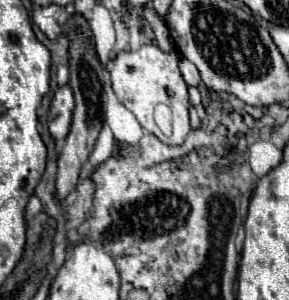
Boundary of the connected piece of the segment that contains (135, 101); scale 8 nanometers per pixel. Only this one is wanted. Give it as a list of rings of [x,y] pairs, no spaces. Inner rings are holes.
[[[142,45],[138,51],[120,51],[114,59],[106,63],[106,69],[110,73],[112,81],[112,91],[124,103],[124,107],[138,119],[138,123],[154,133],[160,141],[168,145],[182,145],[188,131],[190,131],[190,121],[188,121],[188,89],[182,79],[182,73],[178,69],[178,55],[176,51],[162,51],[158,45]],[[158,105],[168,105],[172,113],[172,131],[170,135],[162,133],[160,127],[156,125],[156,107]]]

